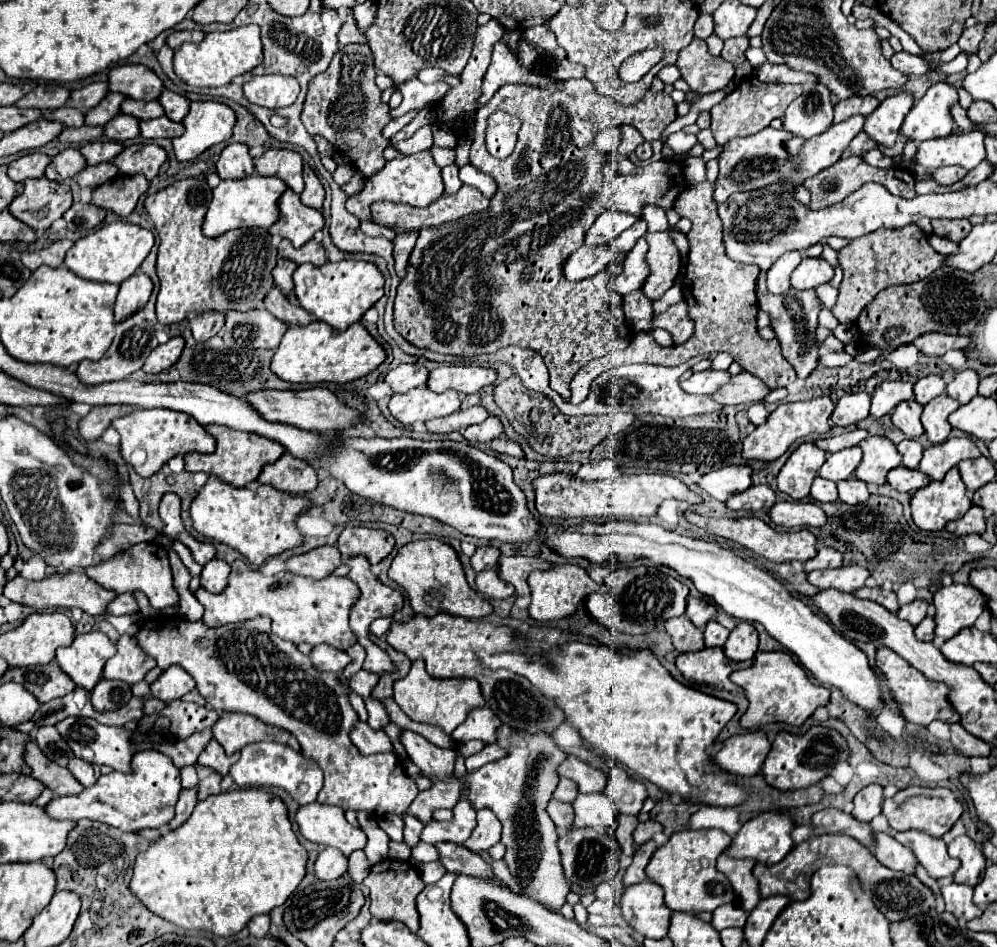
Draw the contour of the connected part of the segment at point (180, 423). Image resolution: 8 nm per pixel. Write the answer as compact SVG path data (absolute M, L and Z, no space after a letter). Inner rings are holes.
M152 408L152 410L134 410L128 416L112 420L112 426L120 434L120 454L142 478L156 474L174 454L202 452L212 454L216 450L216 440L204 432L204 428L188 414Z

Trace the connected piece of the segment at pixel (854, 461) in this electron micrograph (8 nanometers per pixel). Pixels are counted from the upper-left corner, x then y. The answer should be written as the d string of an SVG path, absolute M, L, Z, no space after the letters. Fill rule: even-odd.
M858 446L854 448L846 448L842 452L834 452L828 456L828 460L822 464L818 476L832 480L832 482L840 482L840 480L850 480L854 470L858 468L862 460L862 450Z

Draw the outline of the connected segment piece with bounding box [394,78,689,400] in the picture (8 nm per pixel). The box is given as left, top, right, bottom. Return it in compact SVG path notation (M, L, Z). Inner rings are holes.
M578 78L562 82L562 102L554 102L554 110L544 108L548 102L548 90L524 90L520 84L506 84L478 110L470 164L480 172L490 174L498 182L498 192L490 200L490 208L474 214L470 220L456 220L420 230L408 260L408 274L398 286L394 302L394 328L404 340L418 348L462 358L492 354L506 346L534 350L542 356L550 370L550 388L558 392L562 400L570 400L570 382L580 366L586 366L590 360L600 360L609 355L614 358L612 368L629 365L620 362L620 354L628 346L628 328L622 328L620 324L618 328L614 326L614 292L608 286L612 274L604 270L592 278L570 282L564 276L564 262L582 246L588 228L602 212L618 210L640 218L646 202L656 202L656 206L670 210L674 200L689 184L682 163L674 159L662 159L645 167L637 167L634 174L624 176L618 168L614 168L614 164L610 164L610 154L602 154L594 148L596 134L610 126L624 124L638 129L646 141L660 139L666 126L676 120L676 104L668 94L648 90L638 104L624 106L598 94L590 80ZM496 110L504 110L522 120L516 148L504 160L490 156L484 144L486 118Z

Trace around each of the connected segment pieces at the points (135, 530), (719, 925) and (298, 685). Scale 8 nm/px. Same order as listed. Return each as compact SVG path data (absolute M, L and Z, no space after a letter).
M116 524L114 526L114 534L102 542L102 546L98 548L98 556L102 560L116 556L118 552L124 552L126 548L140 544L140 542L156 542L158 540L158 530L148 528L148 526L130 526L130 524Z
M724 904L722 908L714 910L712 926L716 930L724 930L724 928L730 928L730 926L744 928L746 918L748 918L748 912L744 912L744 908L740 904Z
M260 616L254 620L246 620L240 624L226 624L220 628L208 628L204 622L188 622L184 618L170 618L162 622L146 622L136 640L142 650L152 656L162 670L170 666L182 666L194 680L196 688L202 698L216 710L216 712L244 712L260 718L266 724L284 728L292 732L302 748L302 754L324 770L324 788L320 790L318 802L340 806L344 810L366 810L374 816L384 816L388 812L404 814L406 808L418 794L416 782L406 774L402 760L394 752L382 752L374 756L362 756L358 748L350 742L348 732L358 722L358 714L350 706L348 688L340 682L338 674L320 672L310 664L310 658L304 656L296 644L274 636L270 630L270 618Z

